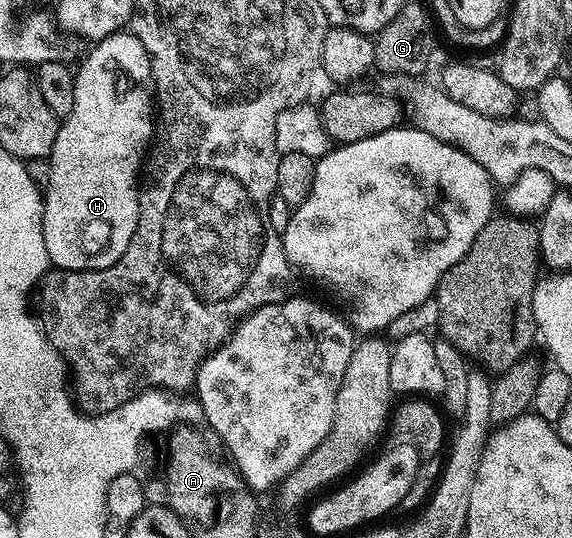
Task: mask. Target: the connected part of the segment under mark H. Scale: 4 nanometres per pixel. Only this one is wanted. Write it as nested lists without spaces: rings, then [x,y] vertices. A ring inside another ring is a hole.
[[[132,32],[109,34],[92,47],[93,51],[76,67],[75,104],[71,112],[64,115],[57,127],[55,144],[48,156],[51,168],[50,184],[43,190],[45,211],[43,212],[43,240],[47,244],[47,256],[50,263],[58,270],[102,270],[119,260],[123,252],[127,252],[127,244],[131,244],[131,236],[135,236],[135,228],[139,220],[139,175],[143,170],[143,159],[151,145],[155,133],[155,87],[153,85],[153,61],[143,48],[143,44]]]

